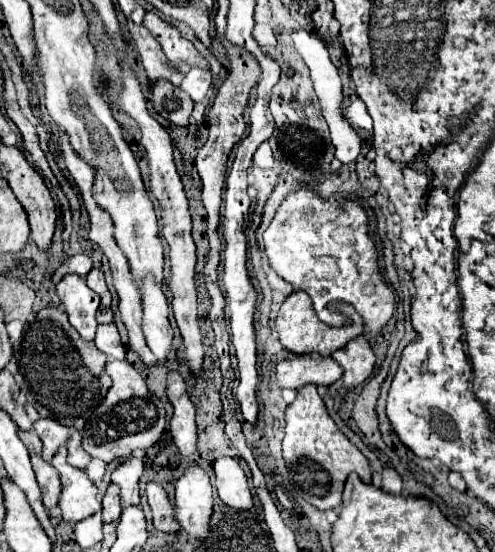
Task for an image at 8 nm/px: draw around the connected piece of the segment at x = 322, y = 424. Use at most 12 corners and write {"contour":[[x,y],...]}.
{"contour":[[314,385],[286,409],[282,453],[294,495],[340,507],[372,479]]}

